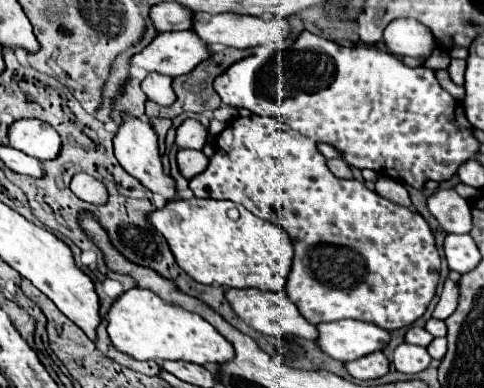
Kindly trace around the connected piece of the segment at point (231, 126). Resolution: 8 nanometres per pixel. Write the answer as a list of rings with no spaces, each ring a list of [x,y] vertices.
[[[250,115],[250,117],[238,117],[238,119],[230,121],[226,125],[226,129],[216,139],[216,153],[210,157],[210,163],[208,163],[206,171],[200,173],[198,177],[190,179],[190,189],[194,191],[196,197],[230,199],[234,203],[240,203],[248,211],[252,211],[256,217],[272,221],[272,223],[276,223],[276,225],[280,225],[282,229],[288,231],[288,235],[292,239],[292,245],[294,245],[294,263],[292,263],[292,271],[288,275],[286,295],[290,297],[290,301],[294,301],[294,305],[298,307],[302,317],[306,317],[314,325],[326,323],[326,321],[340,321],[340,319],[362,319],[362,321],[380,325],[388,331],[394,331],[394,329],[400,329],[400,327],[410,327],[418,317],[422,317],[428,303],[434,297],[434,291],[436,291],[436,285],[438,285],[438,273],[440,273],[440,255],[438,255],[438,249],[436,249],[434,233],[432,233],[430,225],[426,223],[426,219],[420,213],[410,211],[408,207],[396,205],[396,203],[376,195],[374,191],[364,187],[364,183],[344,181],[344,179],[334,177],[330,173],[330,169],[326,169],[326,159],[324,159],[322,153],[318,153],[316,143],[312,139],[302,137],[298,131],[290,129],[288,125],[282,125],[282,123],[274,121],[272,117]]]

